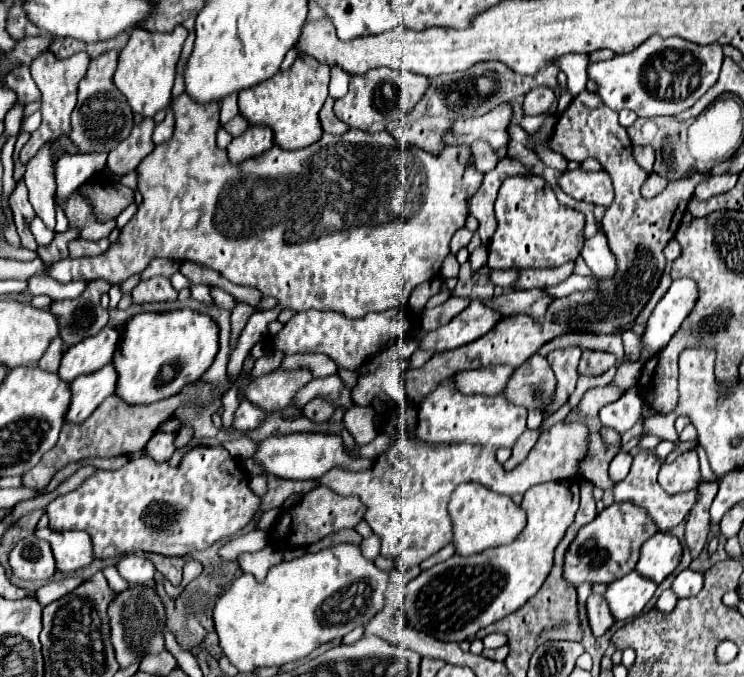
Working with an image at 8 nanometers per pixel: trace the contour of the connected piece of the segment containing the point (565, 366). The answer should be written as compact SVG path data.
M556 349L548 355L548 363L556 375L556 391L554 391L554 403L544 411L544 419L550 417L554 411L558 411L560 405L568 401L572 395L576 381L578 381L578 361L580 361L580 349Z

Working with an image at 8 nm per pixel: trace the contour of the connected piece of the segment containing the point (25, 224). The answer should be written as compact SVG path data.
M24 181L16 183L16 189L10 195L10 207L14 211L14 223L18 227L22 247L36 251L38 245L36 245L36 241L32 237L32 231L30 231L30 223L32 223L32 217L36 217L36 213L32 209L30 201L28 201L28 189L26 189Z

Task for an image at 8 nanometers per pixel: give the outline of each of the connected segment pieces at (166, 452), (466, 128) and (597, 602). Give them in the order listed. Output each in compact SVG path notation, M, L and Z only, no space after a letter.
M158 431L144 447L144 455L156 459L156 461L168 461L174 455L174 439L176 435L172 433L162 433Z
M504 103L482 117L456 119L450 131L444 135L444 143L446 145L470 145L478 139L484 139L494 149L500 149L508 143L506 127L510 123L510 117L512 117L512 109L508 103Z
M592 593L588 599L588 621L592 627L594 637L602 637L614 623L616 619L612 617L608 609L608 601L604 601L604 595Z

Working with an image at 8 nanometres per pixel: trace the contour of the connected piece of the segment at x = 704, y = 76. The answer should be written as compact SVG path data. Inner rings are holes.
M650 37L630 53L588 65L588 75L598 83L598 95L610 109L630 109L638 117L664 117L692 107L716 83L722 61L724 53L718 43L696 45L680 37Z

